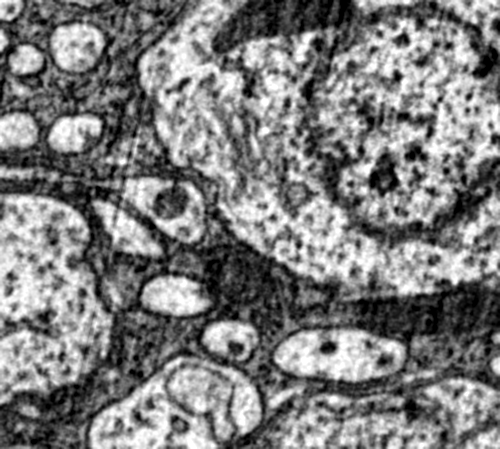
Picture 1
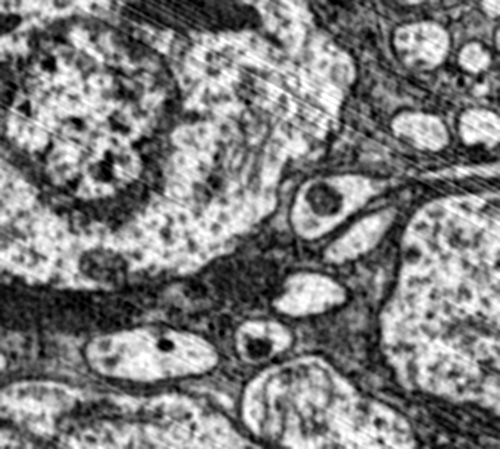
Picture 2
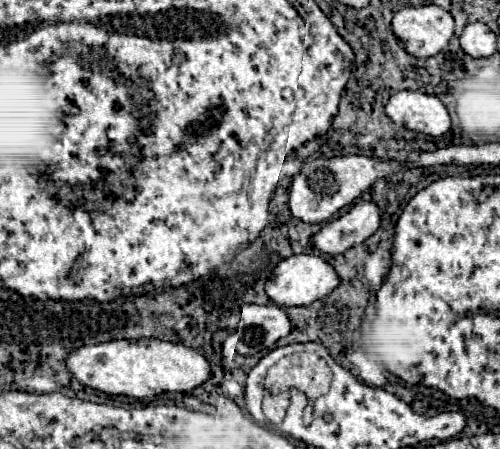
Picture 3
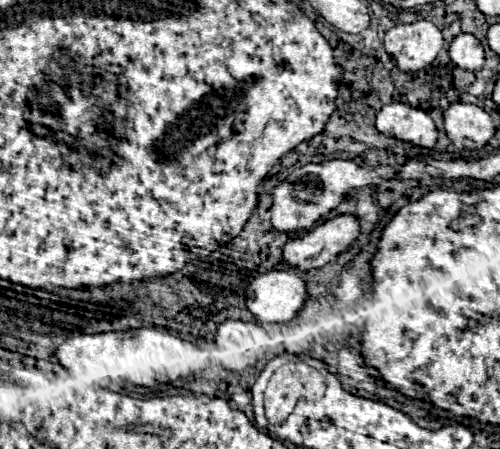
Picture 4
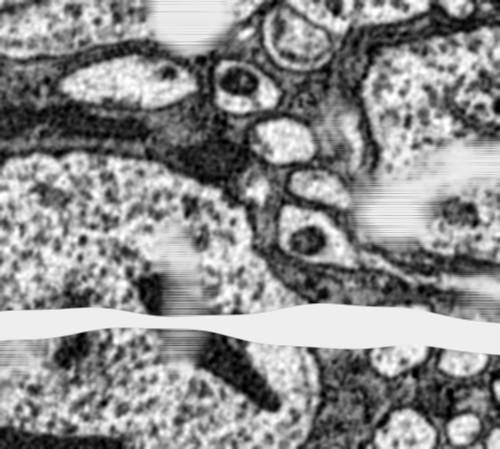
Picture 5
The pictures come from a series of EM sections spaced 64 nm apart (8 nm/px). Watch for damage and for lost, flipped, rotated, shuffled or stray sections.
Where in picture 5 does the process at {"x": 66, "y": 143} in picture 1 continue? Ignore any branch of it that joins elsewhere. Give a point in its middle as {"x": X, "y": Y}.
{"x": 391, "y": 357}

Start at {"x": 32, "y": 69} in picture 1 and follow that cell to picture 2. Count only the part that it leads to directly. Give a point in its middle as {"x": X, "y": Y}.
{"x": 473, "y": 58}

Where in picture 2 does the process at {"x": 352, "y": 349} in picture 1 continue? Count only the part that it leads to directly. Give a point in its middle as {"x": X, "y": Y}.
{"x": 141, "y": 355}

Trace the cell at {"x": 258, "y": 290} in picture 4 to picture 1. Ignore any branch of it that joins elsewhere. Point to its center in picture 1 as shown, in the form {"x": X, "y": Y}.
{"x": 170, "y": 294}

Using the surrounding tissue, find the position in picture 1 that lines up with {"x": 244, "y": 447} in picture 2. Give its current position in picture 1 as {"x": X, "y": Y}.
{"x": 255, "y": 447}

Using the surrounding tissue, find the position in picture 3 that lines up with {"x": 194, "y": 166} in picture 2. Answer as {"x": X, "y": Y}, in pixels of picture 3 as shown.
{"x": 191, "y": 180}

